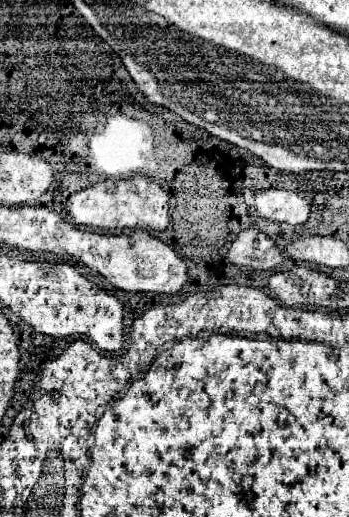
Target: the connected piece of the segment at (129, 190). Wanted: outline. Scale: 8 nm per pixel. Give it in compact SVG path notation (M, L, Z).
M135 175L123 181L103 181L73 193L69 203L69 215L75 225L89 225L101 229L165 231L171 223L171 201L167 191L159 183Z

